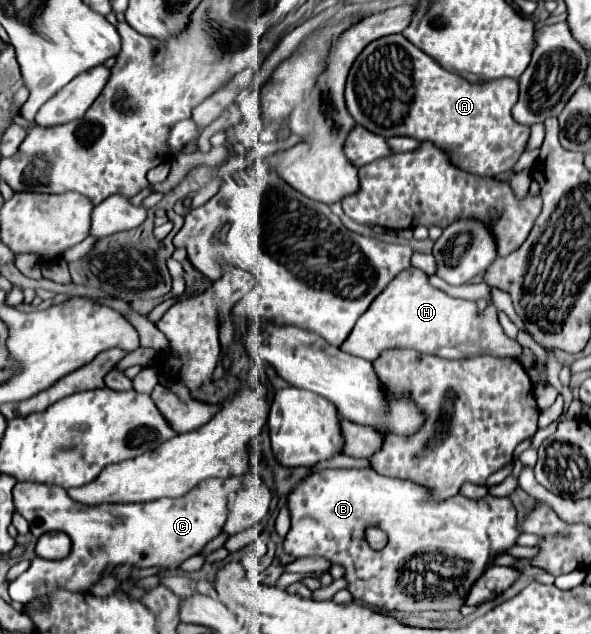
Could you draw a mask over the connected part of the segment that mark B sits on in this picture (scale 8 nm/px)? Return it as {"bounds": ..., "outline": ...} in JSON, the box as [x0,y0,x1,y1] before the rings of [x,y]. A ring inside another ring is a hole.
{"bounds":[283,469,517,611],"outline":[[[323,469],[301,483],[295,485],[289,499],[291,509],[291,529],[283,541],[283,547],[289,555],[295,557],[311,557],[321,555],[327,557],[331,563],[339,563],[345,567],[345,579],[349,581],[349,591],[353,599],[381,607],[387,611],[421,611],[421,609],[459,609],[463,605],[463,599],[467,597],[467,591],[471,583],[483,573],[483,569],[491,567],[491,561],[501,555],[505,549],[513,547],[517,541],[517,513],[509,497],[491,497],[485,495],[479,501],[467,499],[463,495],[455,495],[443,503],[435,503],[431,499],[431,493],[425,487],[419,487],[411,481],[395,479],[395,477],[383,477],[371,469]],[[375,525],[383,529],[389,535],[389,543],[381,551],[371,551],[367,547],[367,541],[363,539],[363,531]],[[443,553],[449,559],[461,559],[467,567],[463,569],[461,577],[457,577],[457,585],[453,591],[437,593],[433,599],[417,599],[411,595],[405,585],[401,583],[403,573],[407,571],[407,561],[417,555],[439,555]]]}

